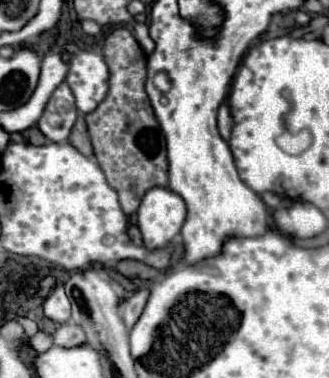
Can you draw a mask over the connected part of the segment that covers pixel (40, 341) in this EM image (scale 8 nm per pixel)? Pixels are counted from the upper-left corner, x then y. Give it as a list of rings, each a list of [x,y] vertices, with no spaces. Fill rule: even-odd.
[[[38,333],[38,335],[30,337],[28,343],[32,345],[32,349],[36,349],[36,353],[44,353],[44,351],[48,351],[48,349],[54,345],[54,343],[52,343],[52,337],[46,335],[46,333]]]

